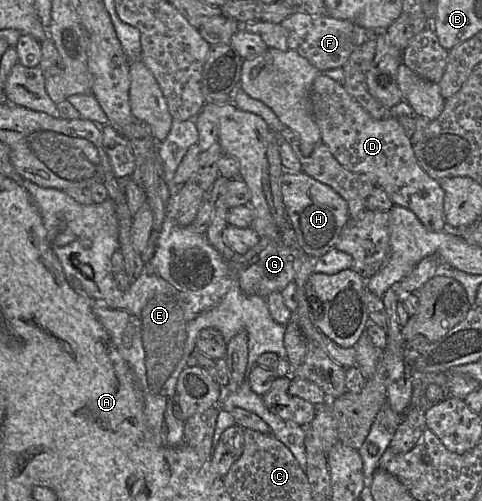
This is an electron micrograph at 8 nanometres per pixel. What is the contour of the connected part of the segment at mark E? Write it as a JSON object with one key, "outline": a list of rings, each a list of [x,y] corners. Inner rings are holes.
{"outline":[[[26,179],[18,183],[26,189],[36,204],[50,241],[63,230],[70,230],[75,235],[71,243],[63,247],[53,246],[54,252],[60,261],[67,282],[78,294],[87,299],[94,315],[109,334],[118,353],[130,366],[143,393],[144,414],[156,443],[168,447],[184,443],[185,422],[174,415],[177,379],[186,367],[197,365],[197,360],[191,353],[196,349],[198,333],[204,328],[214,328],[222,334],[226,343],[242,331],[245,331],[248,336],[248,362],[245,378],[237,387],[223,388],[219,410],[231,413],[235,408],[242,408],[250,411],[260,417],[271,428],[271,434],[287,448],[289,444],[293,448],[296,447],[296,443],[290,442],[289,439],[291,431],[300,433],[305,431],[305,427],[293,421],[283,420],[270,412],[262,397],[251,390],[248,379],[249,373],[257,365],[257,358],[261,354],[272,352],[280,358],[287,358],[284,347],[286,326],[272,319],[263,297],[248,295],[241,290],[233,262],[225,261],[208,243],[204,234],[195,233],[189,226],[179,226],[174,219],[166,216],[153,258],[144,265],[140,276],[131,283],[128,290],[122,291],[115,284],[111,263],[113,253],[119,249],[119,223],[113,200],[107,198],[102,203],[83,205],[69,197],[64,191],[40,187]],[[84,239],[92,241],[90,248],[82,246]]]}

